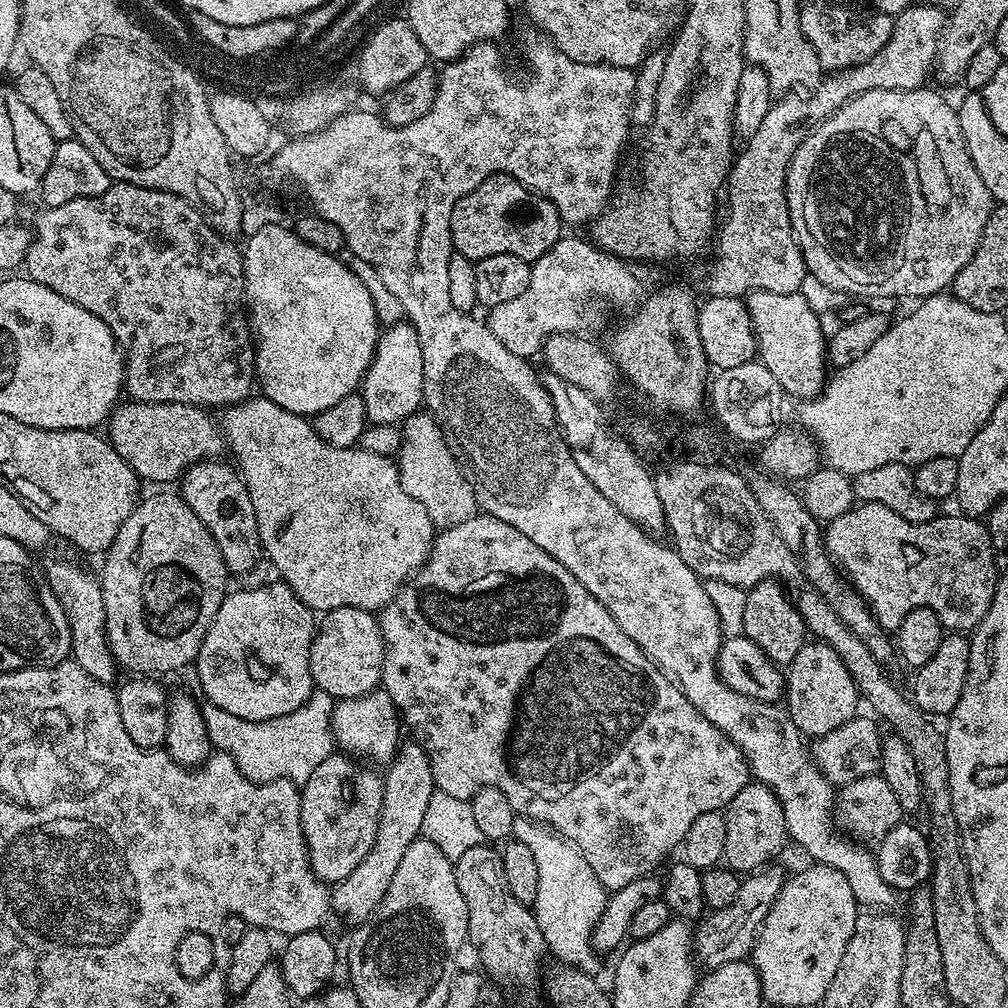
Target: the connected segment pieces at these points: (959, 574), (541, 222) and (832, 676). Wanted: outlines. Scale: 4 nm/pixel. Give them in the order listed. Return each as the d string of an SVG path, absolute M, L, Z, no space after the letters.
M857 503L849 512L827 521L826 547L835 565L847 582L860 593L861 598L876 616L885 632L892 634L902 618L915 608L929 608L938 614L945 629L960 634L971 633L990 610L992 595L996 592L998 569L992 553L987 523L963 514L937 515L931 520L915 524L881 504Z
M497 174L486 177L456 203L450 214L450 230L453 249L467 260L475 262L490 258L490 254L518 254L518 258L531 262L555 246L562 235L562 221L547 198L533 195L513 176Z
M819 638L809 639L787 665L787 700L787 719L795 726L797 733L808 738L825 736L830 734L830 730L838 730L838 726L851 720L858 712L858 693L854 678L850 678L850 670L846 670L836 651Z

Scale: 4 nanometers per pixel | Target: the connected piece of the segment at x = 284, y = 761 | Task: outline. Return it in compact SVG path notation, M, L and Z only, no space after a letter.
M316 690L301 708L273 720L238 718L210 703L205 703L202 711L213 749L225 752L246 779L259 785L268 784L271 780L291 780L293 784L302 786L310 774L322 766L325 758L333 755L333 707L334 697Z

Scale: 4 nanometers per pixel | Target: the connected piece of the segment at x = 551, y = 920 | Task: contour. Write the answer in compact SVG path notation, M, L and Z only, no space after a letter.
M518 818L512 827L515 839L530 846L538 862L538 898L534 905L536 921L542 930L547 951L557 956L561 965L595 973L598 953L592 946L594 926L602 914L609 893L594 878L594 870L577 848L562 837L541 830L533 821Z

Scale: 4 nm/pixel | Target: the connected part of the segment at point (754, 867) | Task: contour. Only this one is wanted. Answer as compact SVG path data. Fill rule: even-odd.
M750 782L723 809L726 818L726 850L723 863L737 874L751 874L767 865L775 852L784 848L784 840L789 839L786 818L782 812L782 802L772 788L759 782Z

